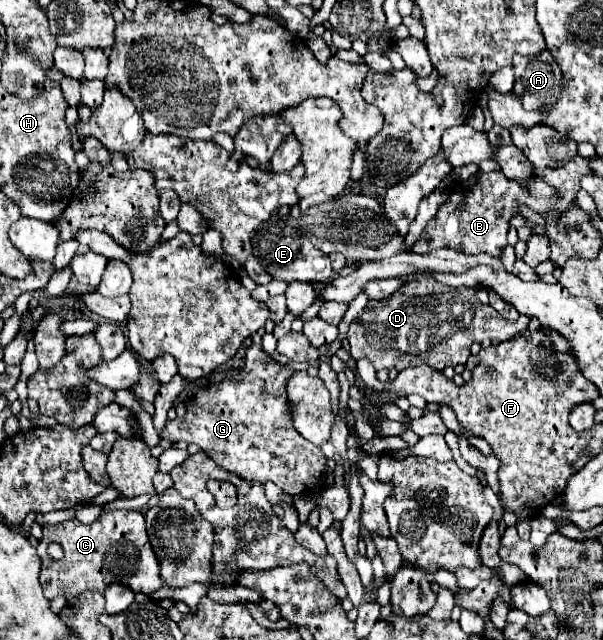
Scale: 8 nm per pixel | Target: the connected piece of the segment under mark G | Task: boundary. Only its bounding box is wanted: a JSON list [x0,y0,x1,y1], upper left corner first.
[160,346,326,494]

